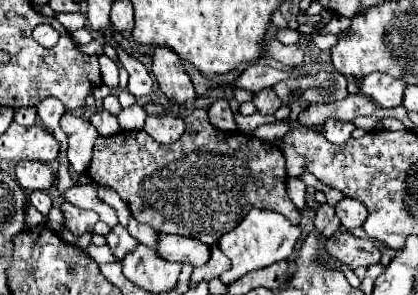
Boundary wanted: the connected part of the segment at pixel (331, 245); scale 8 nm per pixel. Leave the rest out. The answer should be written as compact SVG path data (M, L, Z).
M337 231L331 239L327 239L327 249L335 259L347 263L351 269L361 265L369 267L381 257L379 247L371 239L359 239L347 231Z

